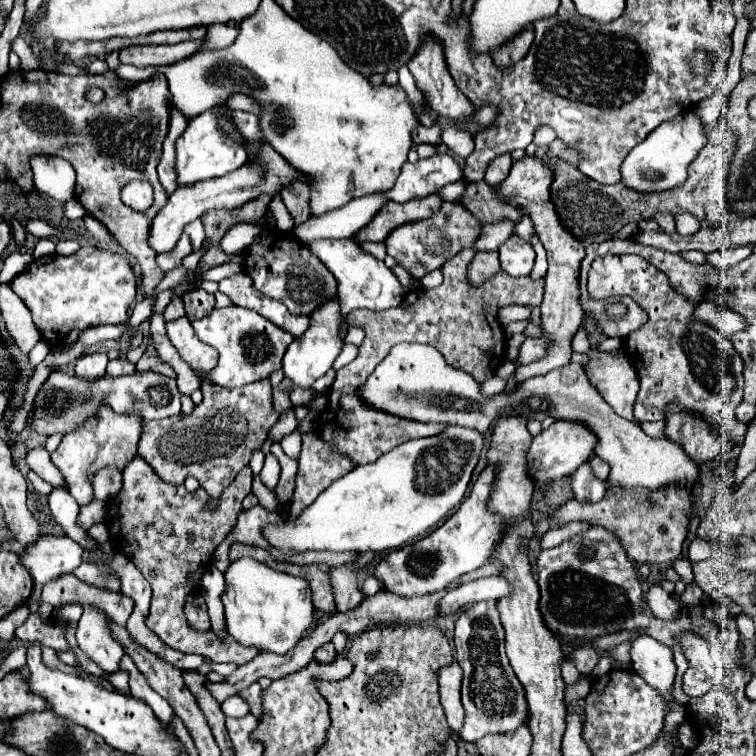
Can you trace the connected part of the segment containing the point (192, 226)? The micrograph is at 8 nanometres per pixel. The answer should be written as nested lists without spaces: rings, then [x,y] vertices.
[[[200,220],[190,222],[190,224],[184,228],[184,232],[192,238],[192,246],[194,246],[194,250],[198,250],[200,244],[202,244],[202,240],[204,240],[204,226],[202,226],[202,222],[200,222]]]

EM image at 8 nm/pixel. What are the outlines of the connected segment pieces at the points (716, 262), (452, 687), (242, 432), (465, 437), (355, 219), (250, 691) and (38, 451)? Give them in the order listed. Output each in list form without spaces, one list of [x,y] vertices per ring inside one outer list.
[[[738,246],[732,250],[720,250],[720,252],[706,254],[706,264],[714,266],[714,268],[730,268],[730,266],[742,262],[744,258],[748,258],[750,254],[752,254],[752,246]]]
[[[450,664],[444,666],[438,672],[438,682],[440,682],[440,702],[444,708],[444,714],[448,718],[448,726],[458,734],[464,722],[464,710],[460,704],[460,680],[462,680],[462,670],[460,666]]]
[[[268,380],[252,382],[236,390],[202,382],[202,394],[202,404],[196,406],[192,414],[180,416],[180,420],[144,420],[138,456],[144,458],[162,480],[182,482],[186,476],[194,476],[210,498],[220,498],[234,476],[248,466],[252,450],[262,446],[270,428],[278,422],[278,414],[272,408],[272,388]]]
[[[448,426],[436,436],[408,440],[376,462],[356,466],[332,482],[296,522],[268,526],[264,536],[284,552],[388,552],[412,544],[458,508],[482,448],[484,434],[464,426]]]
[[[362,196],[356,200],[350,200],[348,204],[334,208],[330,212],[324,212],[320,216],[312,216],[308,222],[304,222],[296,236],[302,242],[317,239],[352,238],[356,230],[364,228],[366,222],[372,220],[372,214],[380,210],[388,200],[382,196]]]
[[[256,682],[240,692],[240,696],[250,704],[250,712],[256,714],[256,718],[262,718],[262,716],[264,716],[264,706],[262,706],[260,692],[262,692],[262,688],[260,688]]]
[[[34,448],[26,454],[26,464],[30,466],[30,470],[34,470],[40,478],[44,478],[46,482],[50,482],[56,488],[68,490],[68,486],[64,486],[64,476],[60,476],[60,470],[56,470],[56,466],[52,466],[50,454],[44,448]]]

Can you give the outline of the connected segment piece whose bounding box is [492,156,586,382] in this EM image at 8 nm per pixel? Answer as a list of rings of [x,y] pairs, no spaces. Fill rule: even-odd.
[[[524,156],[522,160],[512,164],[512,170],[504,182],[500,182],[498,186],[492,186],[502,202],[508,202],[508,204],[520,208],[522,214],[526,214],[534,222],[534,230],[536,230],[536,234],[538,234],[538,238],[548,254],[548,272],[544,276],[544,302],[542,302],[540,310],[542,310],[542,330],[544,330],[544,338],[550,340],[550,350],[548,350],[546,358],[532,362],[528,366],[518,366],[516,368],[516,382],[532,378],[532,376],[542,376],[554,368],[568,364],[570,354],[572,354],[570,342],[572,342],[572,338],[574,338],[574,334],[580,328],[582,318],[584,318],[584,312],[582,312],[580,302],[578,302],[578,286],[576,286],[578,268],[580,268],[580,262],[586,254],[584,244],[574,240],[558,222],[554,206],[548,198],[550,184],[552,184],[552,170],[548,166],[544,166],[542,160],[532,158],[532,156]]]

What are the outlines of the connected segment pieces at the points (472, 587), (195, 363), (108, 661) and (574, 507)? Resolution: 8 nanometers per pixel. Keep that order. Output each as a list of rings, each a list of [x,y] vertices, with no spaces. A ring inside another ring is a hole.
[[[496,574],[496,576],[488,576],[488,578],[480,578],[480,580],[462,584],[456,590],[448,592],[440,600],[438,610],[442,616],[446,616],[446,614],[456,612],[464,604],[474,604],[480,600],[500,600],[506,594],[512,594],[512,584],[504,576]]]
[[[186,315],[174,322],[168,322],[166,330],[170,342],[194,372],[208,374],[208,370],[216,366],[218,352],[212,346],[198,340]]]
[[[86,604],[84,614],[76,626],[76,642],[82,648],[82,652],[90,656],[90,660],[94,660],[104,672],[112,674],[118,670],[118,662],[124,656],[124,646],[120,646],[120,642],[116,642],[116,638],[112,638],[112,630],[108,630],[108,626],[110,626],[110,616],[106,616],[94,604]]]
[[[670,486],[656,492],[644,488],[612,488],[600,502],[578,502],[573,499],[553,514],[542,514],[536,522],[536,536],[542,536],[548,528],[560,528],[573,521],[588,520],[590,525],[602,526],[614,532],[632,562],[670,564],[682,550],[690,506],[690,492],[680,486]]]

